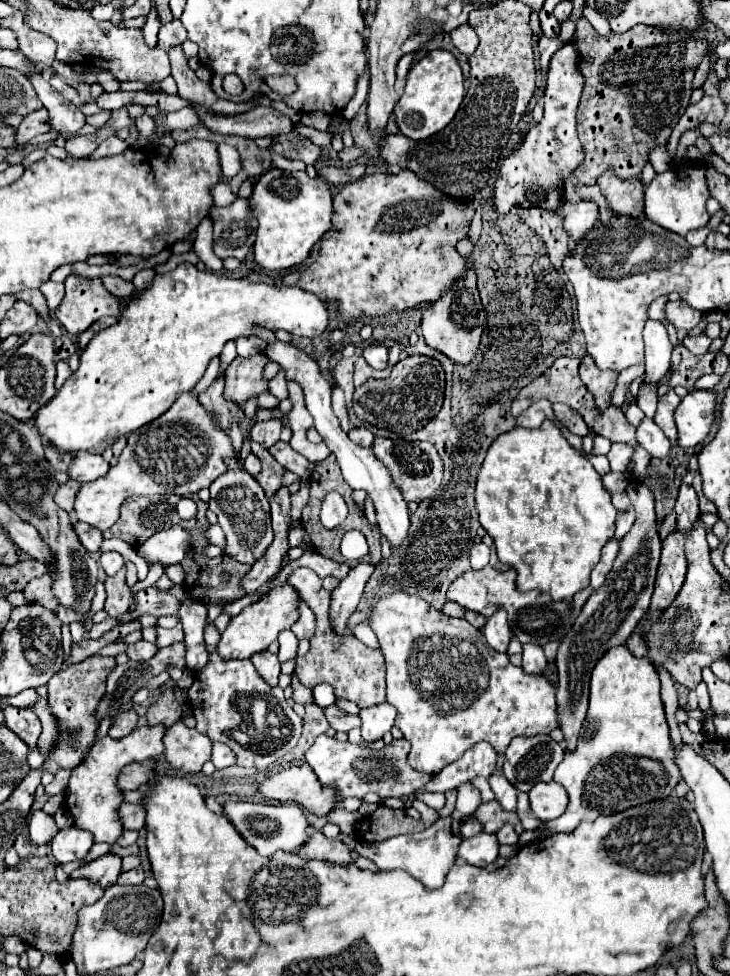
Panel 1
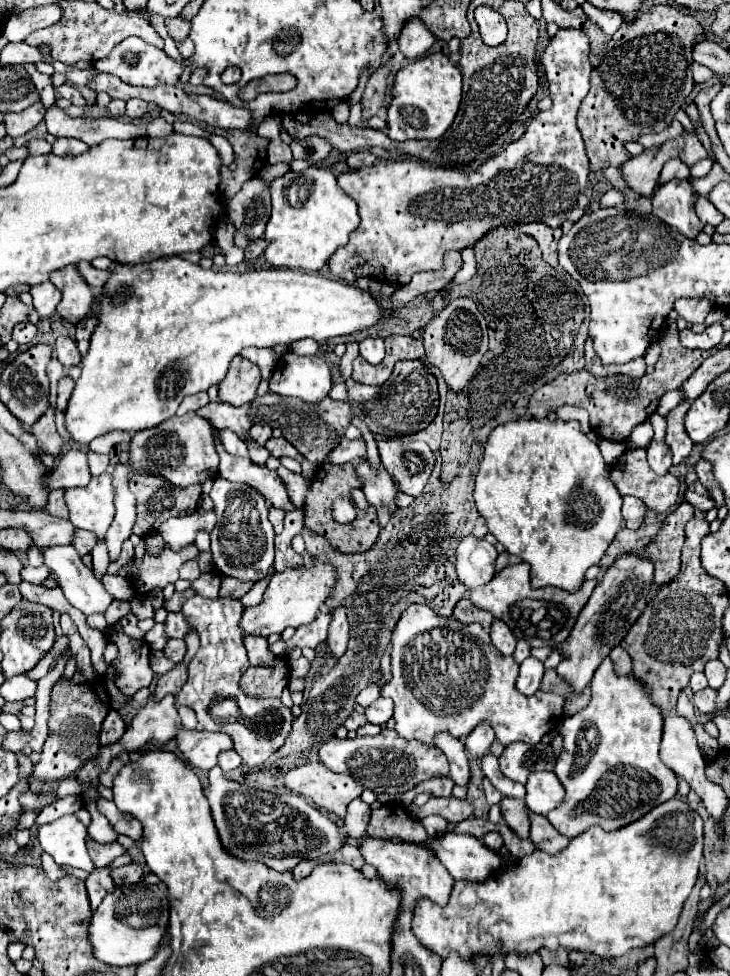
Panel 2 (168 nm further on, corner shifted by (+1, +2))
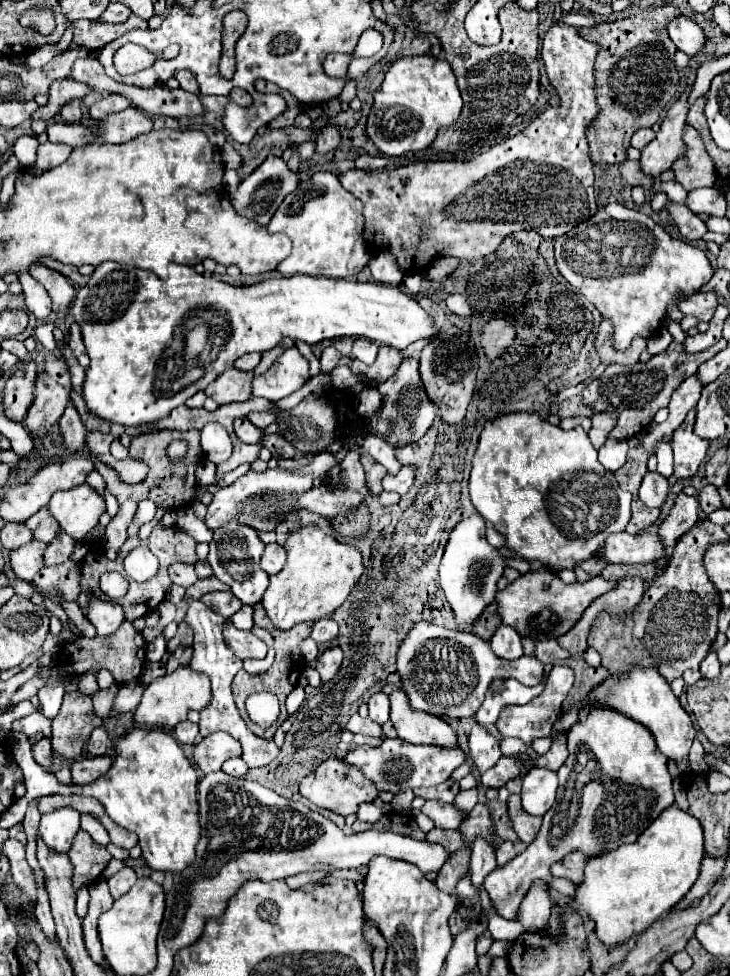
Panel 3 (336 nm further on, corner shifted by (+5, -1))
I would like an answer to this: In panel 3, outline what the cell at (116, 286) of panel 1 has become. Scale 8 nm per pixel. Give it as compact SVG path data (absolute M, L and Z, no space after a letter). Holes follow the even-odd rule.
M41 258L41 262L43 262L47 268L53 268L53 270L57 270L57 272L61 272L63 276L67 276L71 282L75 282L75 284L79 284L79 286L83 286L83 282L89 278L89 276L81 276L75 266L57 262L57 260L53 260L53 258Z

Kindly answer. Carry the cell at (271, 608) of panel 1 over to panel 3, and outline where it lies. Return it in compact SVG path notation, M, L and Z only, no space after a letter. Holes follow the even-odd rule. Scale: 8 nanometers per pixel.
M315 524L289 532L283 548L287 552L287 562L279 574L269 576L269 586L261 600L267 616L281 630L289 630L305 620L331 616L349 598L353 586L363 574L363 556L359 548L337 542Z

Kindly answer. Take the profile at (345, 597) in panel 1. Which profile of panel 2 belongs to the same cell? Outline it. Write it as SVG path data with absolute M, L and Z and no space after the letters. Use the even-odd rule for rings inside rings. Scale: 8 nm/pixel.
M339 605L333 609L331 615L331 623L329 623L329 635L327 635L327 645L333 657L341 657L347 649L347 641L349 641L349 629L347 629L349 621L347 621L347 609L345 605Z

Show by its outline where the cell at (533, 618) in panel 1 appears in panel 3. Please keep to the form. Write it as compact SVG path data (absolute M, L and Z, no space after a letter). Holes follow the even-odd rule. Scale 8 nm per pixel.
M541 566L537 570L529 570L521 578L517 578L503 592L497 592L497 606L501 610L503 624L513 626L521 636L531 636L533 642L551 640L551 638L559 638L565 632L569 632L579 622L579 618L583 616L587 606L595 598L613 590L615 586L617 586L615 580L605 580L603 576L595 576L583 584L581 582L565 584L565 582L561 582L561 578L557 574L553 574L551 570Z

